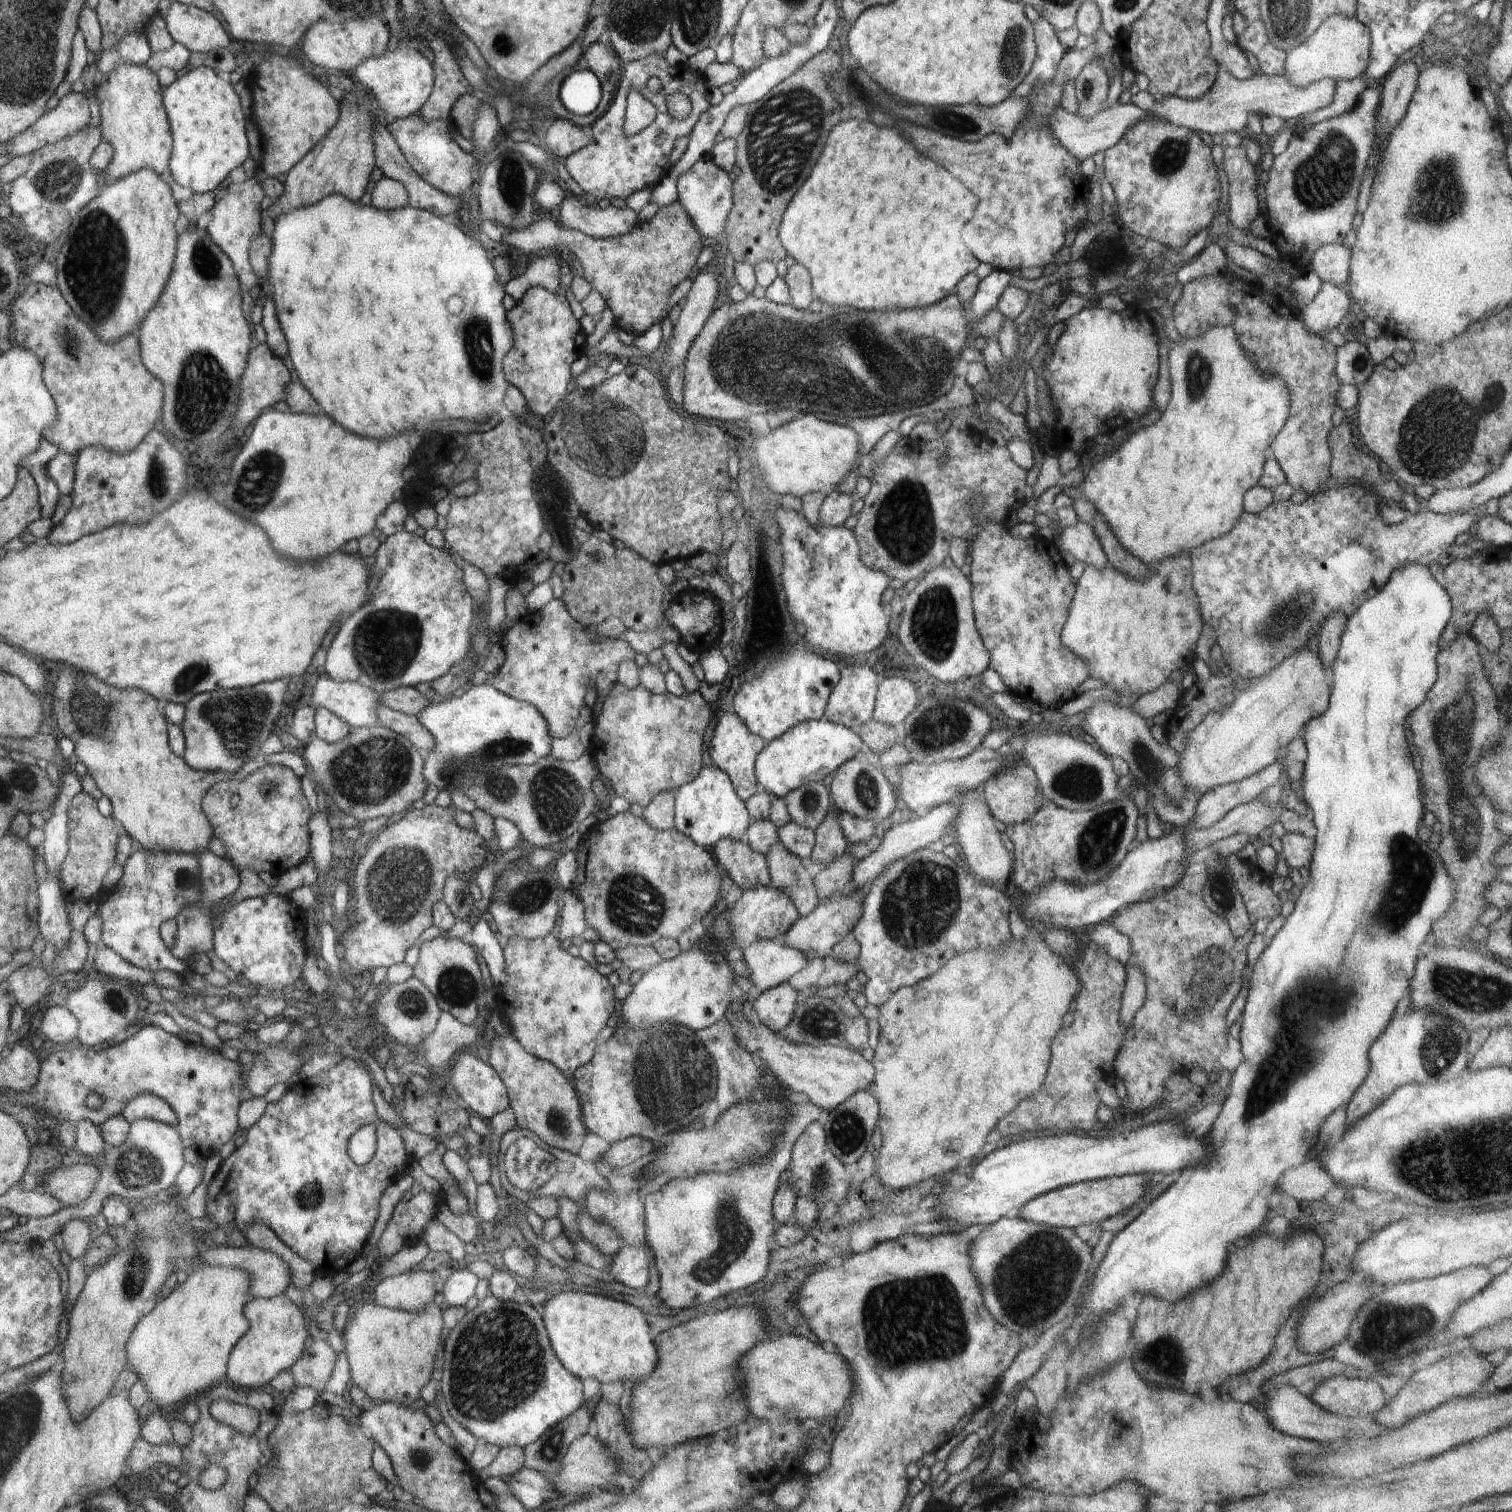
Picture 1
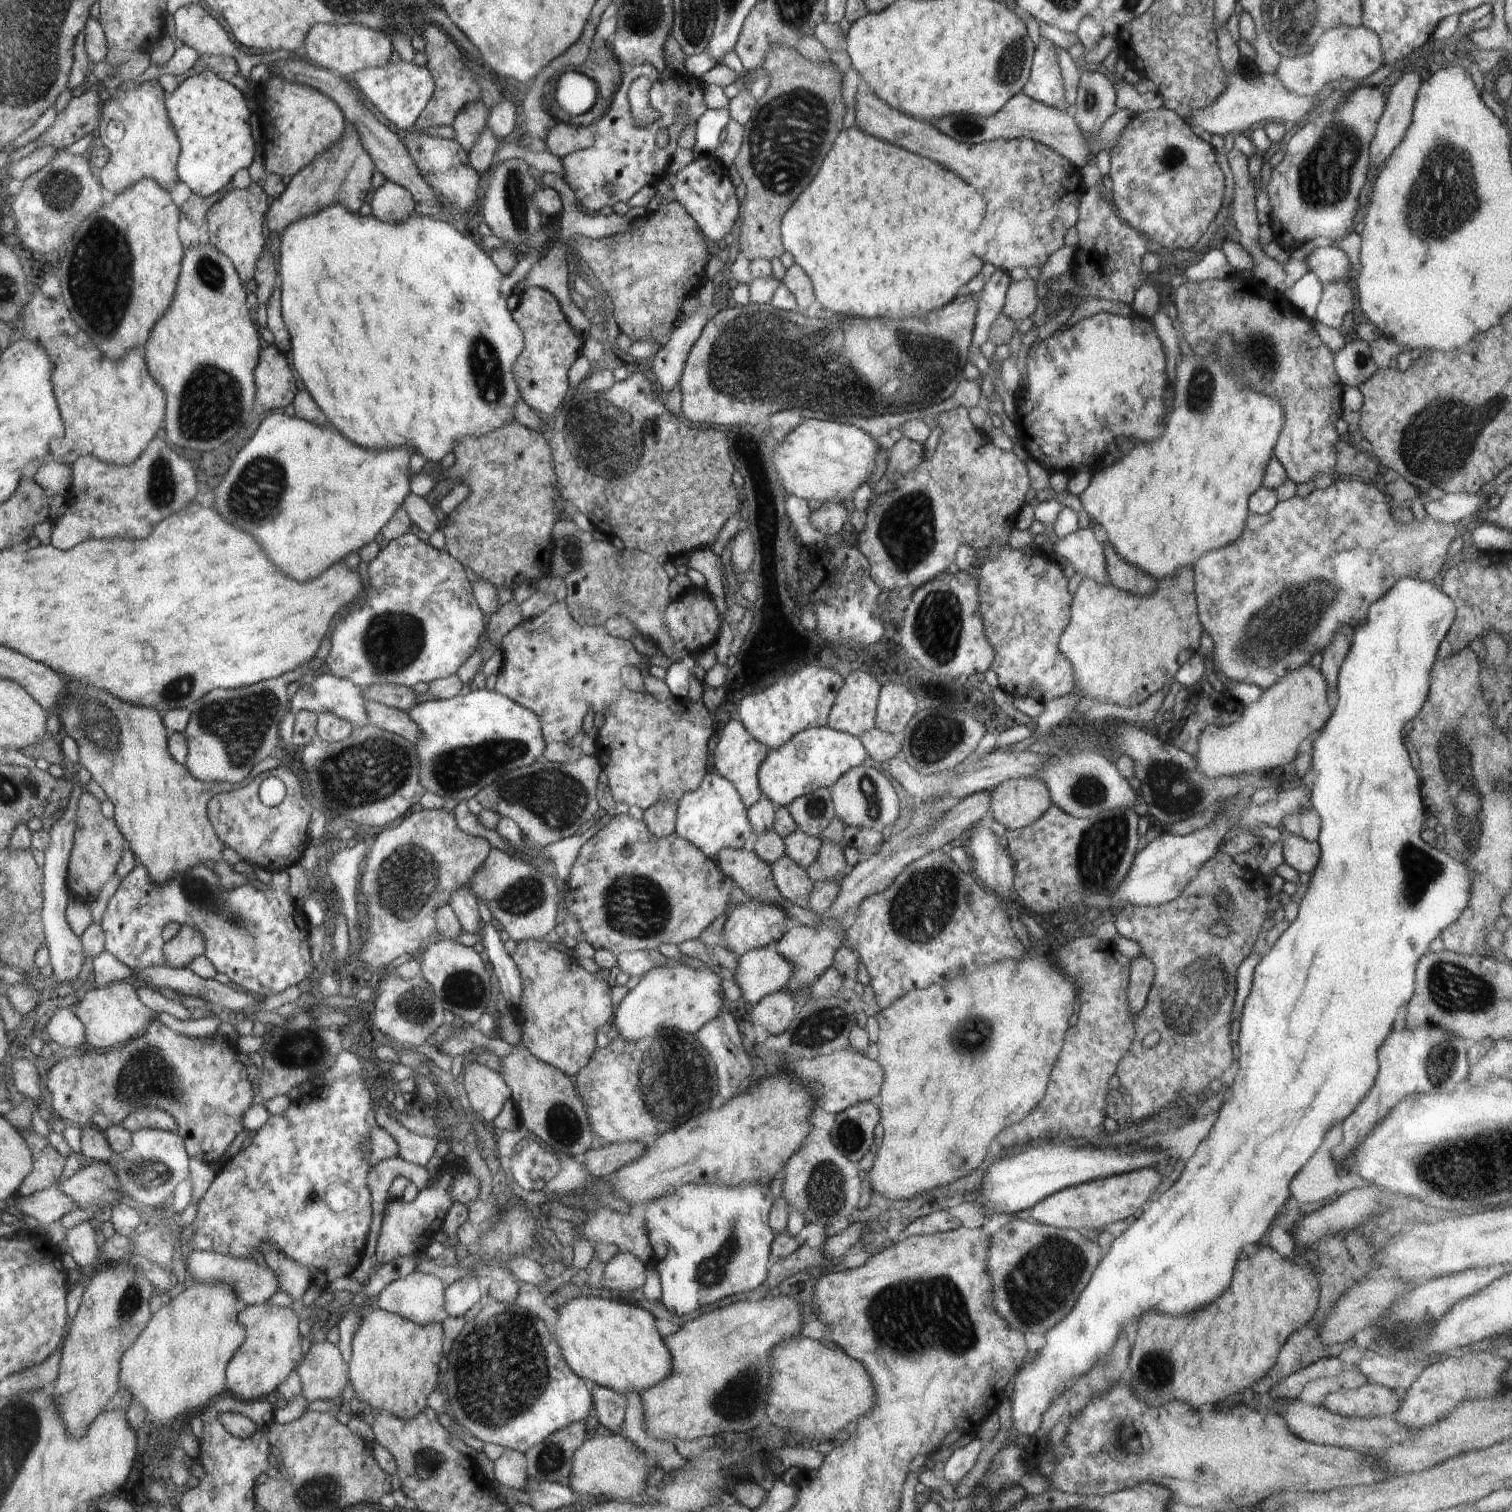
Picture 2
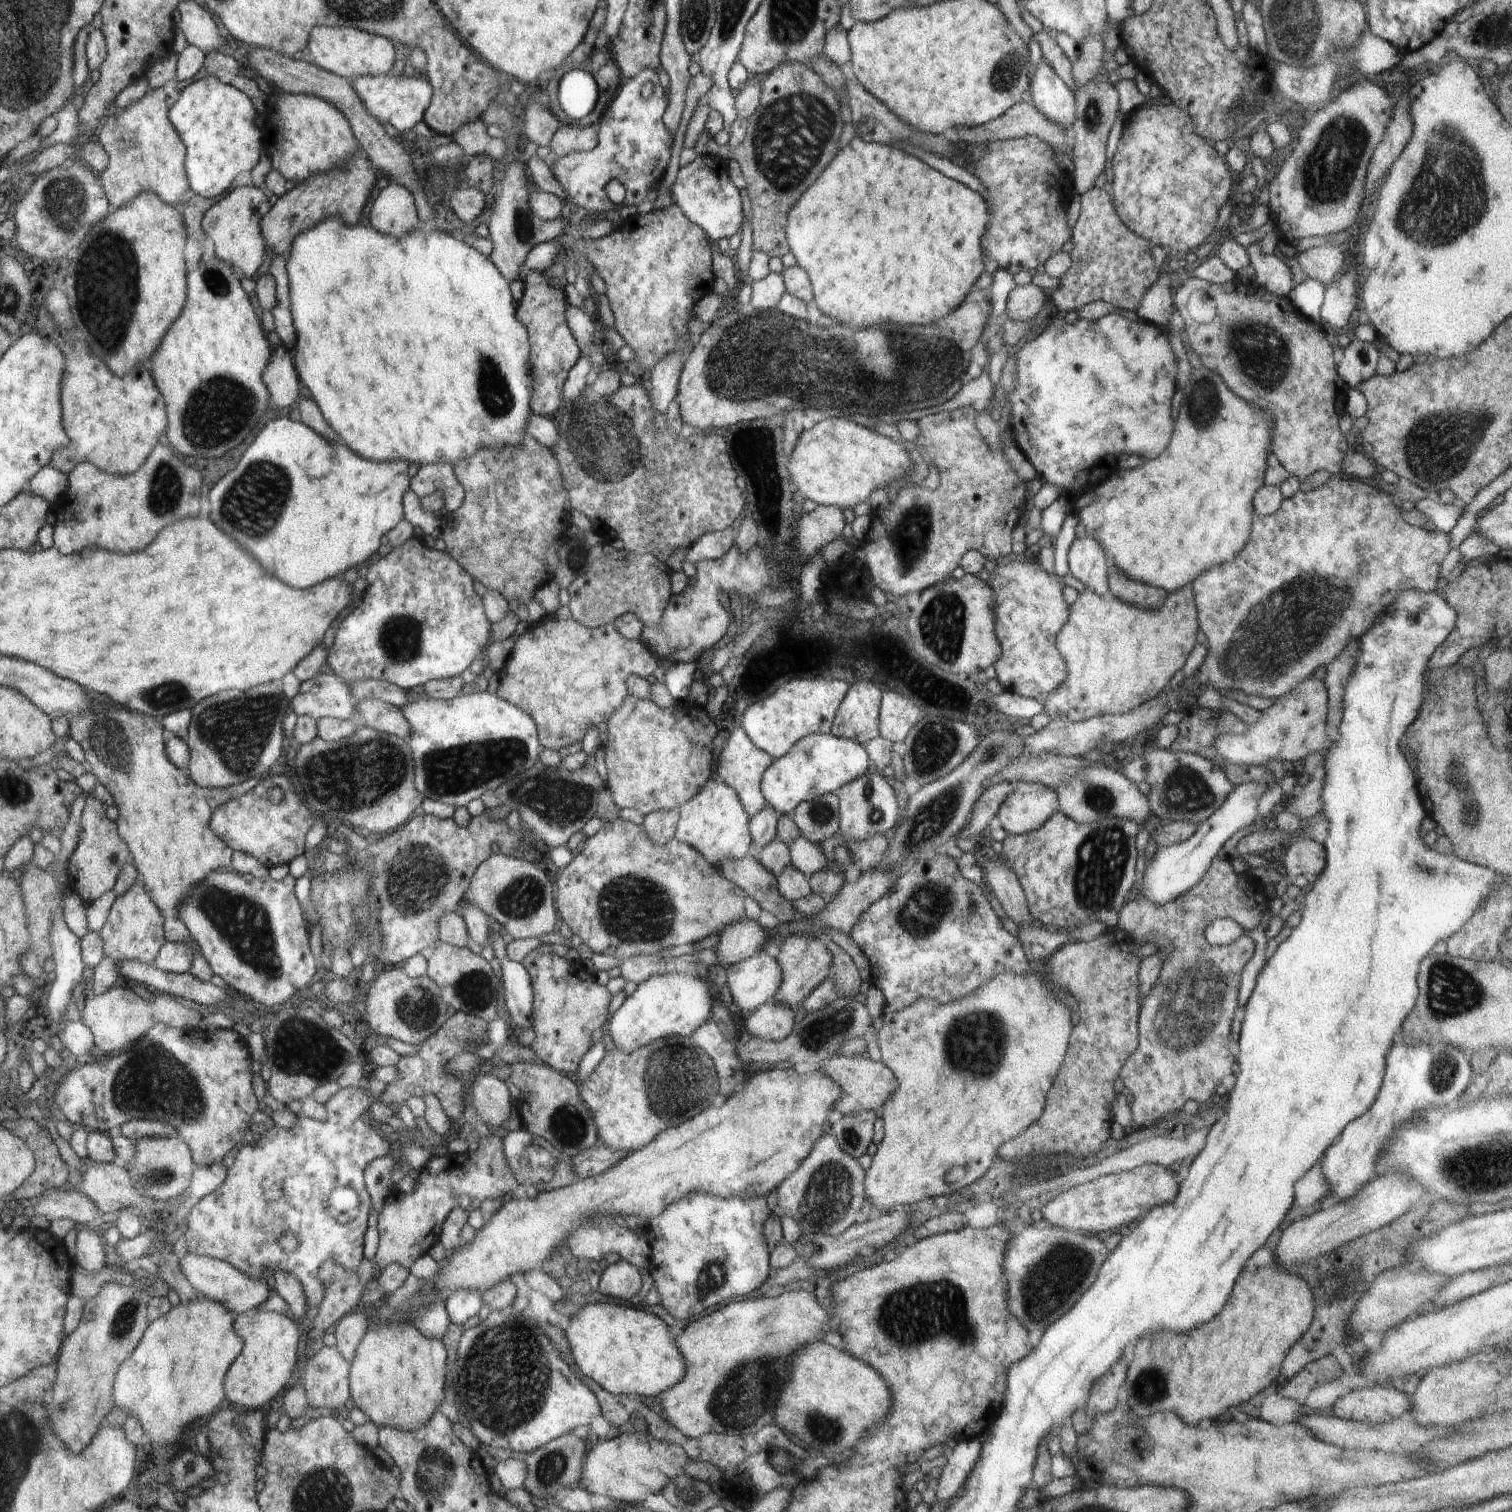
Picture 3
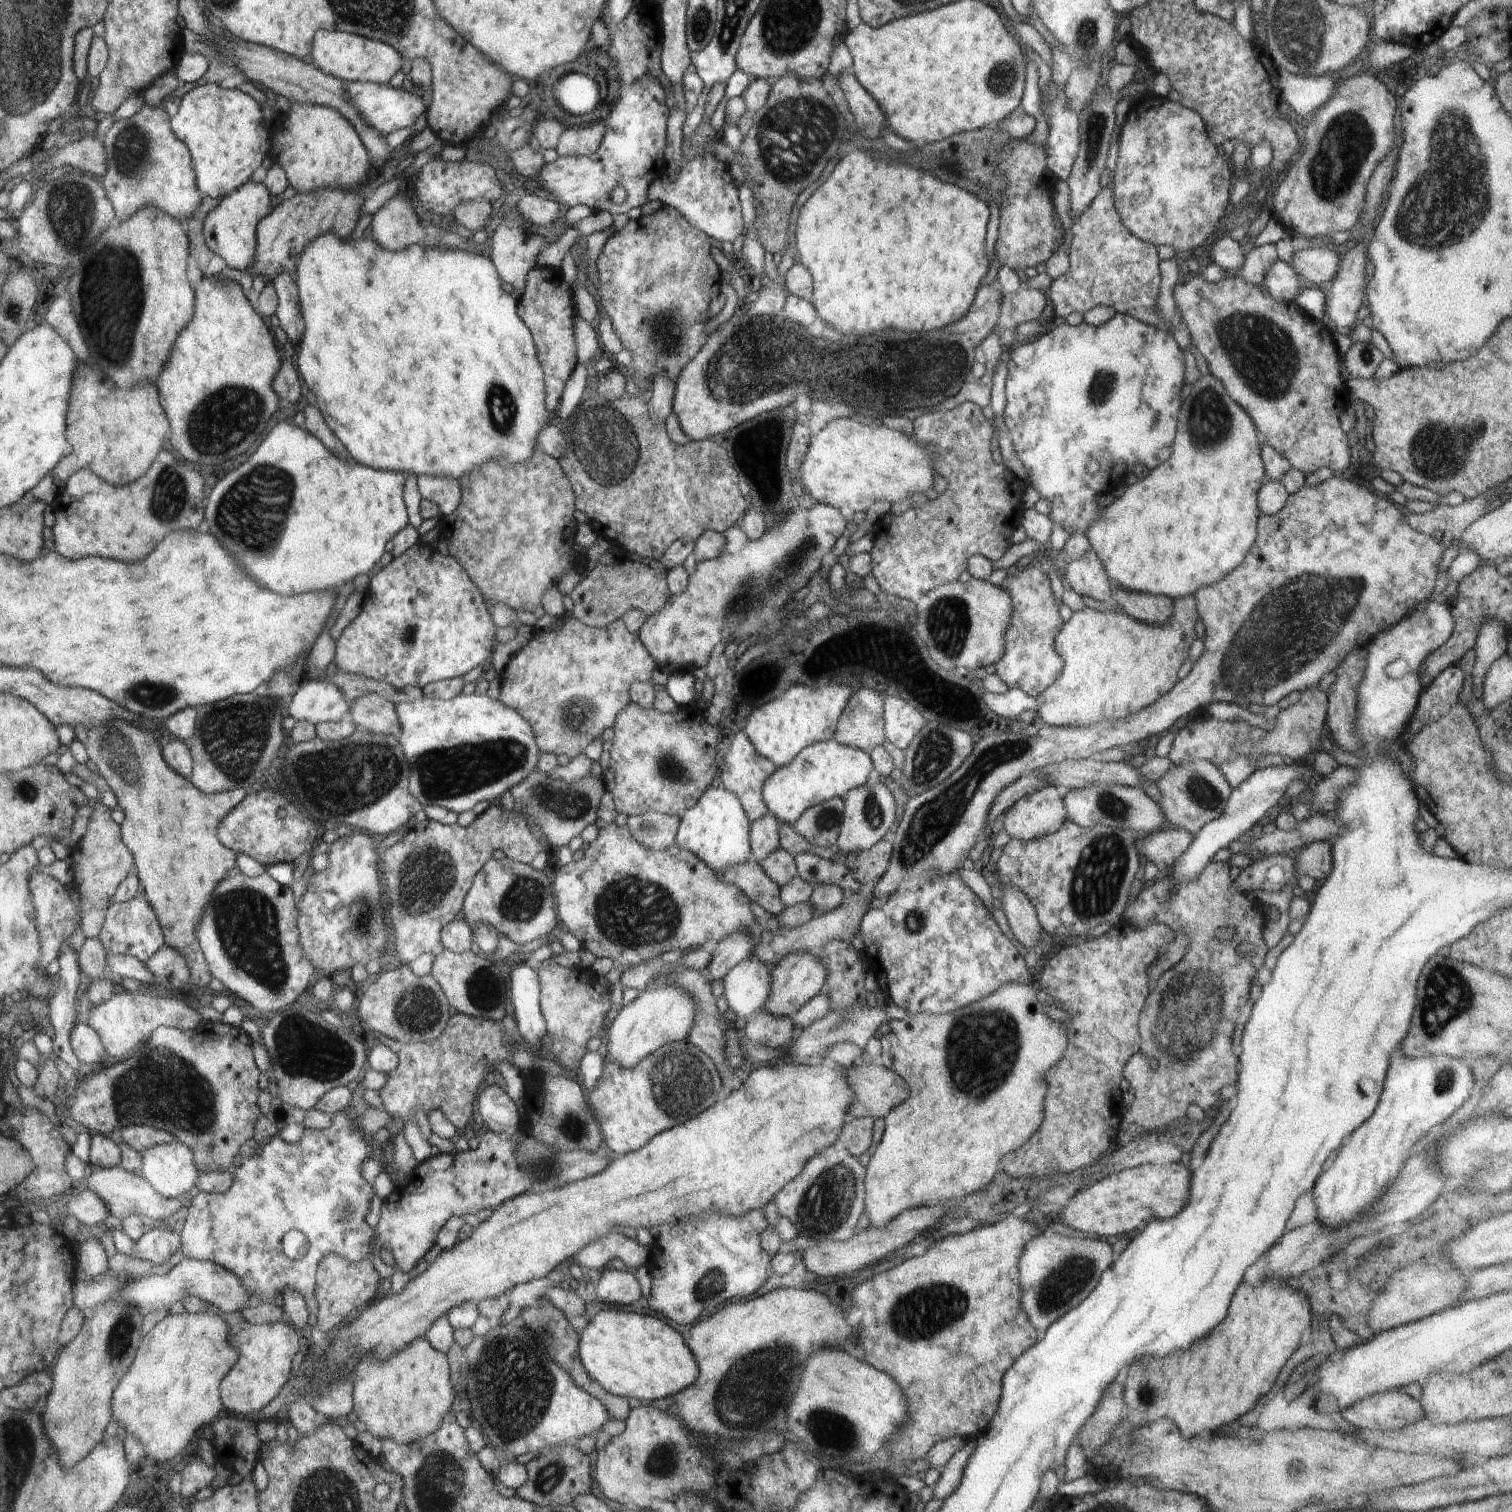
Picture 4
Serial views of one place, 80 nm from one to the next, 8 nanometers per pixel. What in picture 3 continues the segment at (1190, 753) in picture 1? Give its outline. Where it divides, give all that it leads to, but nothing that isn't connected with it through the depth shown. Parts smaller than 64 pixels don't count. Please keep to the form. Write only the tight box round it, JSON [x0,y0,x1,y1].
[1212,677,1328,766]

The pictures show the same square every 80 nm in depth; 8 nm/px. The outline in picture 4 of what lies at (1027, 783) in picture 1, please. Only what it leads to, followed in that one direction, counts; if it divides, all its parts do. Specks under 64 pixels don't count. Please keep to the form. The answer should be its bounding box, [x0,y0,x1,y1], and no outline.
[999,785,1067,840]

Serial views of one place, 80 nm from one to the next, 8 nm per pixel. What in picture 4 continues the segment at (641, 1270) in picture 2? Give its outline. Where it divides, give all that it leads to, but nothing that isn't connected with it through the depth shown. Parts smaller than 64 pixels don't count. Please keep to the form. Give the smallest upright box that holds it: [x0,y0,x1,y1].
[587,1268,643,1306]

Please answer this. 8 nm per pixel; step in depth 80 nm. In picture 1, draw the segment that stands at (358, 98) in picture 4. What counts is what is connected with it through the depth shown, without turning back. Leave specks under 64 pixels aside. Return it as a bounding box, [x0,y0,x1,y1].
[351,44,435,119]

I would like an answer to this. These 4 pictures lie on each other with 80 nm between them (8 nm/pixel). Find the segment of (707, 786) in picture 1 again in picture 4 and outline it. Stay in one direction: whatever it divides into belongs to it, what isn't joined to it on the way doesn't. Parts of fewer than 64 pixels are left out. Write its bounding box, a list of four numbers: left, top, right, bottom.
[675,788,751,874]

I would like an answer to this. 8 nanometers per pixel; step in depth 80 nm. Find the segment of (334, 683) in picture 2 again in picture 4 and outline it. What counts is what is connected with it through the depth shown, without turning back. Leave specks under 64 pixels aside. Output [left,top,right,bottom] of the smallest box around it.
[288,677,350,725]

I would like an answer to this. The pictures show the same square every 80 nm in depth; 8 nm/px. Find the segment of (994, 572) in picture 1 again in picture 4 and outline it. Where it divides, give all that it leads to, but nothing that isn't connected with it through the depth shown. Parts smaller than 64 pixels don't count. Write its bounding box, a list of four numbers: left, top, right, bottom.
[995,564,1064,699]

